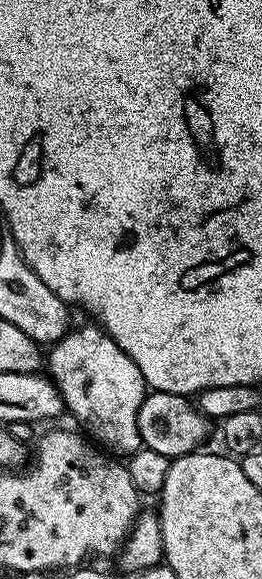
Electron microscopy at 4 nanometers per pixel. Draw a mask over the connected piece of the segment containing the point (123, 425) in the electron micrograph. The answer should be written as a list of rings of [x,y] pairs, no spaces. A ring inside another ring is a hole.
[[[88,324],[81,325],[78,329],[77,326],[70,328],[64,339],[48,350],[49,370],[47,373],[56,383],[57,390],[61,393],[62,399],[65,400],[68,416],[73,416],[82,425],[80,428],[98,446],[117,455],[128,455],[142,448],[138,416],[139,407],[147,394],[147,386],[139,367],[135,367],[135,363],[117,346],[115,339],[111,339],[100,324]]]

